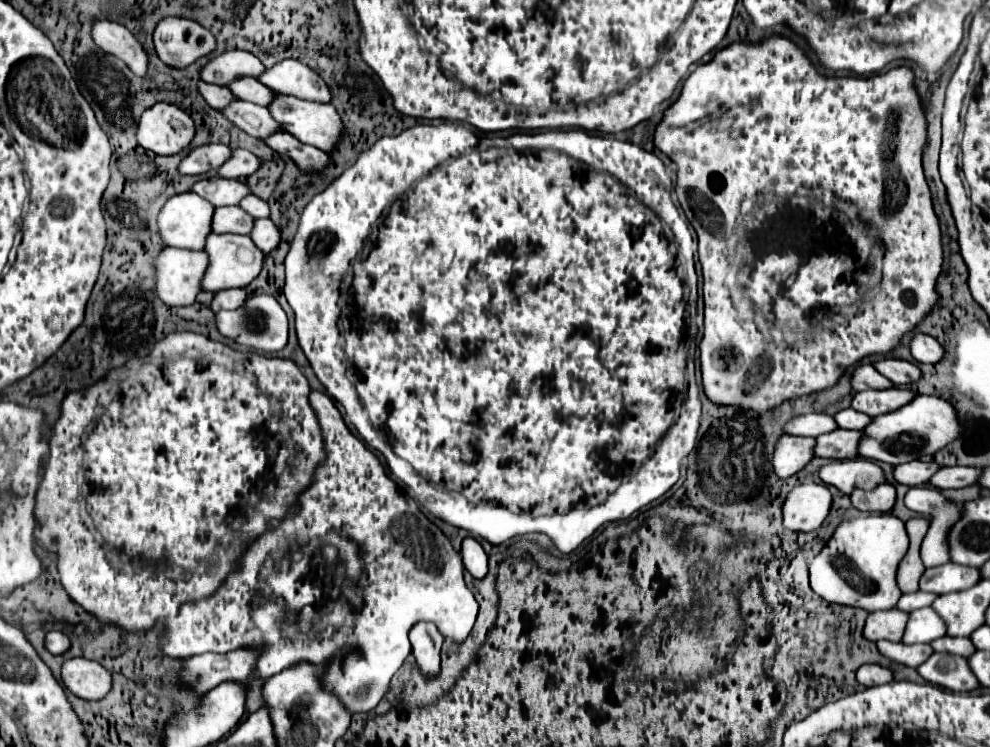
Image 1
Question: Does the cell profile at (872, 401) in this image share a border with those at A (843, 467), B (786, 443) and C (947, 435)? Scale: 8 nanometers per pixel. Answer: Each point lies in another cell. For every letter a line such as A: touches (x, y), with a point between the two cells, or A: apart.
A: apart
B: apart
C: touches (897, 409)

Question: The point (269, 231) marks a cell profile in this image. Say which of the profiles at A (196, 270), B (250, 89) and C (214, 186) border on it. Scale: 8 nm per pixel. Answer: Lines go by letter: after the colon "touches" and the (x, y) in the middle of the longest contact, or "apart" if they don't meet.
A: apart
B: apart
C: apart

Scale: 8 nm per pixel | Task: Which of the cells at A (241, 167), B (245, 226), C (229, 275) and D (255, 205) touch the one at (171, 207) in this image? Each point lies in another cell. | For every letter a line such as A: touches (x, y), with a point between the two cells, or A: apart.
A: apart
B: touches (211, 220)
C: touches (205, 241)
D: apart

